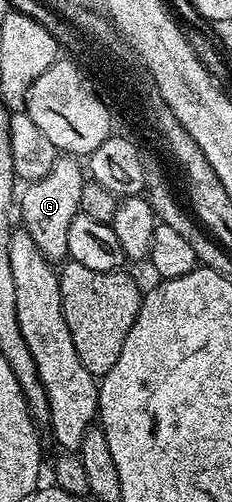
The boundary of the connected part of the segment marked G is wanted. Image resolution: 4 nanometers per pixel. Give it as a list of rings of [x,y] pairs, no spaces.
[[[72,155],[58,156],[51,171],[47,172],[42,178],[37,181],[28,182],[24,186],[25,194],[20,194],[19,197],[19,221],[21,213],[21,221],[24,232],[31,235],[31,239],[35,239],[37,249],[51,263],[61,263],[68,258],[67,251],[67,227],[71,227],[71,219],[75,219],[81,207],[81,196],[83,195],[83,187],[87,180],[86,170],[83,168],[82,162]]]

